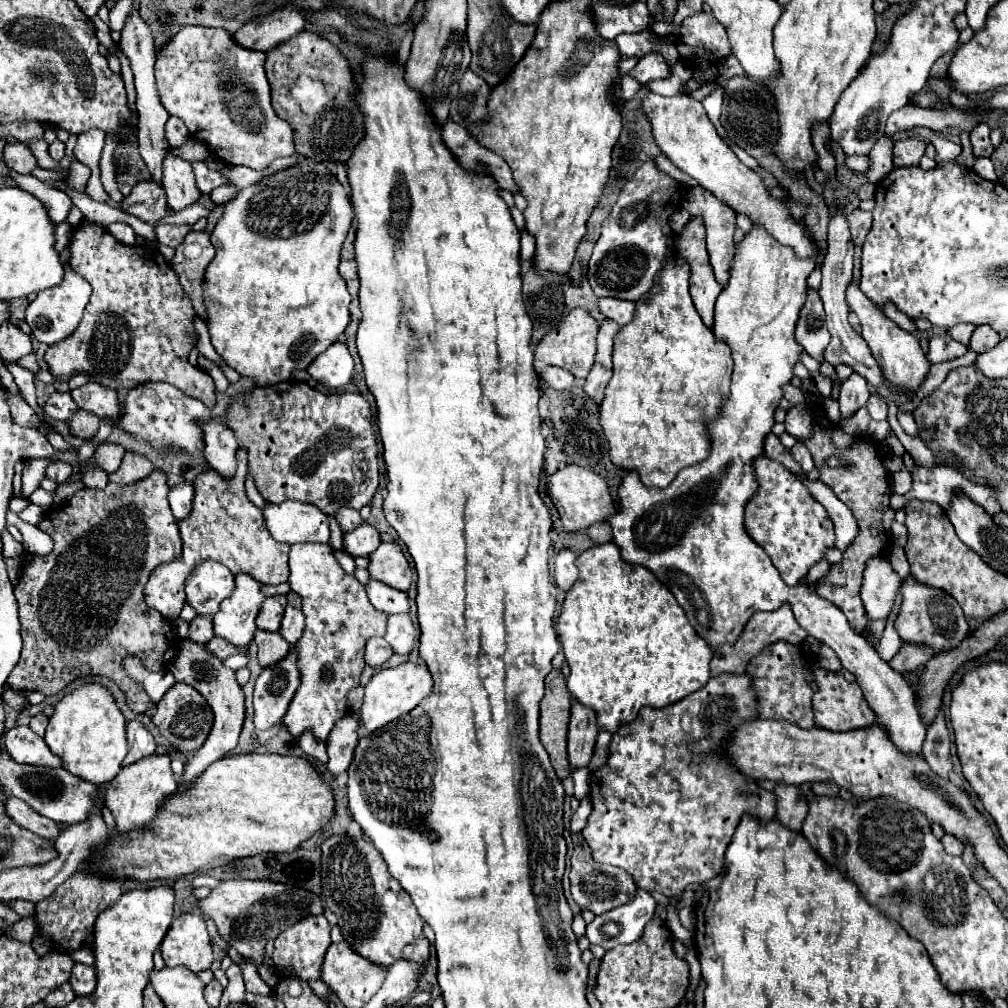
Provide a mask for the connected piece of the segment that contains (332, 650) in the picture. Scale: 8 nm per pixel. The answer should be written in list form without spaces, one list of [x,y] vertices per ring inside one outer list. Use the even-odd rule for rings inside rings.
[[[328,544],[292,546],[288,584],[290,590],[302,598],[306,628],[304,636],[296,642],[300,686],[282,722],[294,738],[310,728],[316,738],[326,742],[336,720],[348,714],[346,696],[354,686],[358,686],[360,674],[366,666],[364,646],[370,638],[386,634],[388,614],[376,610],[368,602],[364,586],[340,568]]]

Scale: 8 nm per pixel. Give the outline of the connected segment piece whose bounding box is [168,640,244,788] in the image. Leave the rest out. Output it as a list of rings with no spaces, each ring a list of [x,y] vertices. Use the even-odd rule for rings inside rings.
[[[184,640],[180,644],[180,650],[176,654],[176,658],[170,662],[168,670],[174,674],[176,682],[184,682],[194,686],[208,702],[208,706],[214,712],[214,724],[212,730],[204,742],[202,748],[198,748],[190,760],[184,766],[184,774],[180,776],[178,788],[186,788],[188,784],[192,784],[212,762],[224,758],[228,752],[232,752],[238,744],[238,736],[242,730],[242,722],[244,722],[244,694],[242,688],[238,686],[236,678],[234,678],[234,670],[228,670],[222,666],[222,662],[218,658],[214,658],[210,652],[206,652],[206,648],[202,644],[194,644],[190,640]]]

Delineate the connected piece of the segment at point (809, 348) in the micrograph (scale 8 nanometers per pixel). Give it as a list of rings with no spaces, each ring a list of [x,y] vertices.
[[[808,288],[808,298],[796,324],[796,342],[818,362],[824,362],[822,354],[830,342],[830,332],[824,324],[824,316],[826,314],[818,292]]]

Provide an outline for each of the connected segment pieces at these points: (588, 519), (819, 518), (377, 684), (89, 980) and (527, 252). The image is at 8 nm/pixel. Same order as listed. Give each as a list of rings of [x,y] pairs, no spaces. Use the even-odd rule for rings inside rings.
[[[574,464],[566,466],[550,476],[548,494],[560,512],[564,530],[586,530],[596,522],[606,522],[616,512],[606,480],[602,476],[598,476],[596,472],[574,466]]]
[[[766,456],[758,458],[756,460],[756,480],[760,484],[760,490],[746,506],[746,530],[752,536],[752,540],[758,546],[762,546],[766,550],[766,554],[772,558],[772,562],[778,568],[782,580],[786,584],[798,584],[806,576],[810,566],[824,560],[826,550],[834,548],[832,520],[830,520],[828,512],[824,510],[824,506],[810,496],[808,488],[788,468],[784,468],[780,462],[774,462]]]
[[[400,664],[396,668],[384,668],[378,670],[372,680],[364,686],[364,702],[360,708],[360,720],[364,726],[364,732],[374,732],[388,722],[396,720],[402,714],[408,714],[412,708],[416,708],[424,696],[432,692],[432,676],[428,674],[428,668],[422,664]]]
[[[74,964],[68,982],[76,996],[90,996],[96,986],[96,972],[86,964]]]
[[[528,232],[522,234],[522,240],[520,240],[520,260],[530,260],[534,254],[534,238],[528,236]]]

